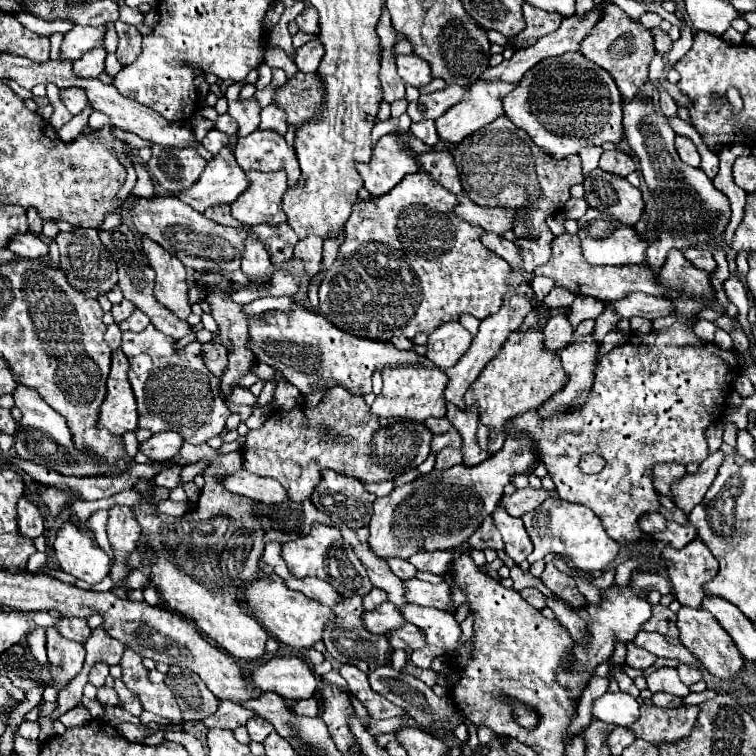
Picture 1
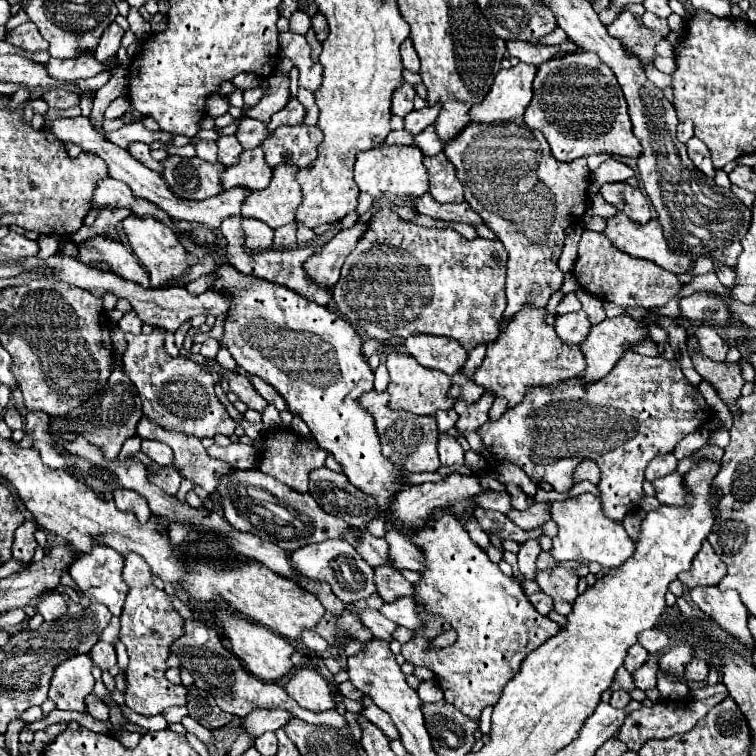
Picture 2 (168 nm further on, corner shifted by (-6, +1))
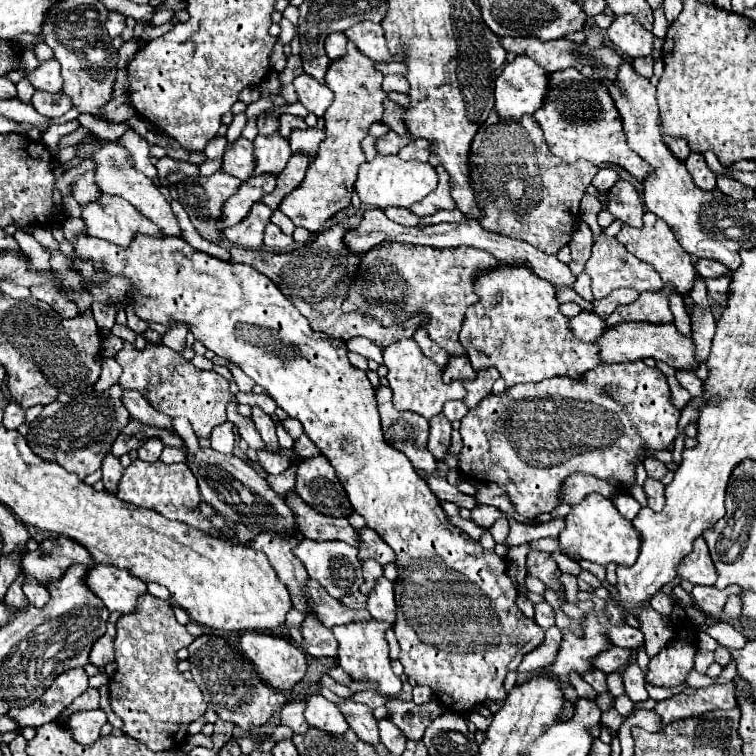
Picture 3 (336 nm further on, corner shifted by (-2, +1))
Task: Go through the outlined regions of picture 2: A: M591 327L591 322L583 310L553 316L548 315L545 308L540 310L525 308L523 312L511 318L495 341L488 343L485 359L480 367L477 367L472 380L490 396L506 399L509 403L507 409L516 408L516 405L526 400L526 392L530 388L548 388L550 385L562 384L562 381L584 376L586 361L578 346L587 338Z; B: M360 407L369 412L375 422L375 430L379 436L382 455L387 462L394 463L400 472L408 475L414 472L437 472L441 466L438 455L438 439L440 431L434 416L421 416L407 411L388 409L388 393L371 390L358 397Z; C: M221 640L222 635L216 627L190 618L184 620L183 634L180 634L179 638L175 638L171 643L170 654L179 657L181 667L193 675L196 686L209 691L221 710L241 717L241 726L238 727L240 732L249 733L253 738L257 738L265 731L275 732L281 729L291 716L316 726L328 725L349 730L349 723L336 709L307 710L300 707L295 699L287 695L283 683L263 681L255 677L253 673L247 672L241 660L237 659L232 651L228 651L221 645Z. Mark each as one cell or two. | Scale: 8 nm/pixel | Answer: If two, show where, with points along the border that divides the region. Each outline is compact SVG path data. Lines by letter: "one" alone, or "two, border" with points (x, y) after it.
A: two, border (555, 316), (553, 328), (558, 338), (564, 344), (578, 345)
B: one
C: two, border (291, 715), (286, 710), (279, 708), (255, 707), (241, 718)

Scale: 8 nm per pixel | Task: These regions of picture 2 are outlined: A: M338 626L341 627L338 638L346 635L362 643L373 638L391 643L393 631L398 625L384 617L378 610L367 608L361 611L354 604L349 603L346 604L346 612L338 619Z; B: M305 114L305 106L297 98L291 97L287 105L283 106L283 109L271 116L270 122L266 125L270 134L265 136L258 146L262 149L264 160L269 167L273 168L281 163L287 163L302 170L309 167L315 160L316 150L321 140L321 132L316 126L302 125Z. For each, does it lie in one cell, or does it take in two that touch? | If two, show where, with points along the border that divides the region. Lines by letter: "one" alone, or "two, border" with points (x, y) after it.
A: two, border (346, 610), (349, 609), (355, 612), (374, 637)
B: two, border (301, 124), (277, 126), (270, 132)

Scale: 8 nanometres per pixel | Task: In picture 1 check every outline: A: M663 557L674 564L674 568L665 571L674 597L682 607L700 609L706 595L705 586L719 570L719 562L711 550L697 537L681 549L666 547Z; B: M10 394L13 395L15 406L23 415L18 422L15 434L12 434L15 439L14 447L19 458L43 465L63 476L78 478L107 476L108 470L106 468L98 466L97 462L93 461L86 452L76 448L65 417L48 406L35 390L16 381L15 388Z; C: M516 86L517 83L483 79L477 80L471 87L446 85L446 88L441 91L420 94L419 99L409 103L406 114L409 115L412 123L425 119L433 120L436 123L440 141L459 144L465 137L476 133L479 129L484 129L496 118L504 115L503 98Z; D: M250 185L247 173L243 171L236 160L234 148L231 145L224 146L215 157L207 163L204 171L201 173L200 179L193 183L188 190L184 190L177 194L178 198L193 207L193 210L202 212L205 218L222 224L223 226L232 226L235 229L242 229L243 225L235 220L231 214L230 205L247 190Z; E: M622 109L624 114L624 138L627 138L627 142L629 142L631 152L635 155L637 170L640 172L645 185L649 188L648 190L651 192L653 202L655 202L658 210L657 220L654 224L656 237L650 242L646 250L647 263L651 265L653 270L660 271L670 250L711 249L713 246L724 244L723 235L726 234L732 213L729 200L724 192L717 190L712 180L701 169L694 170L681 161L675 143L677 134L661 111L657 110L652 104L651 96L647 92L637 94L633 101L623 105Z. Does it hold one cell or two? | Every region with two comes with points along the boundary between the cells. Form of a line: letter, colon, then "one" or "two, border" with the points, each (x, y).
A: one
B: one
C: two, border (470, 87), (459, 101), (433, 120)
D: two, border (229, 205), (212, 206), (202, 212)
E: one

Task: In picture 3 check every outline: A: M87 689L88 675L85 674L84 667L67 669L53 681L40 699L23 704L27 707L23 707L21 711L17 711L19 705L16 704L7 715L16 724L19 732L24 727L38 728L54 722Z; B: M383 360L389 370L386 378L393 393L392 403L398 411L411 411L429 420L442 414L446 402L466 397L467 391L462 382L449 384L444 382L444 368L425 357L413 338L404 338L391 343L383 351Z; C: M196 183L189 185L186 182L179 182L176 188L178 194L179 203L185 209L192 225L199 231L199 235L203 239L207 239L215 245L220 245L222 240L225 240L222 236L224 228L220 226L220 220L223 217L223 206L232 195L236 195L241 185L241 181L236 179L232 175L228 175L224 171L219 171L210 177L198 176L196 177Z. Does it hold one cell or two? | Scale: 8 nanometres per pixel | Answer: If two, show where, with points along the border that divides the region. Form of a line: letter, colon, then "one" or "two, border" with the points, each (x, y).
A: one
B: one
C: one

